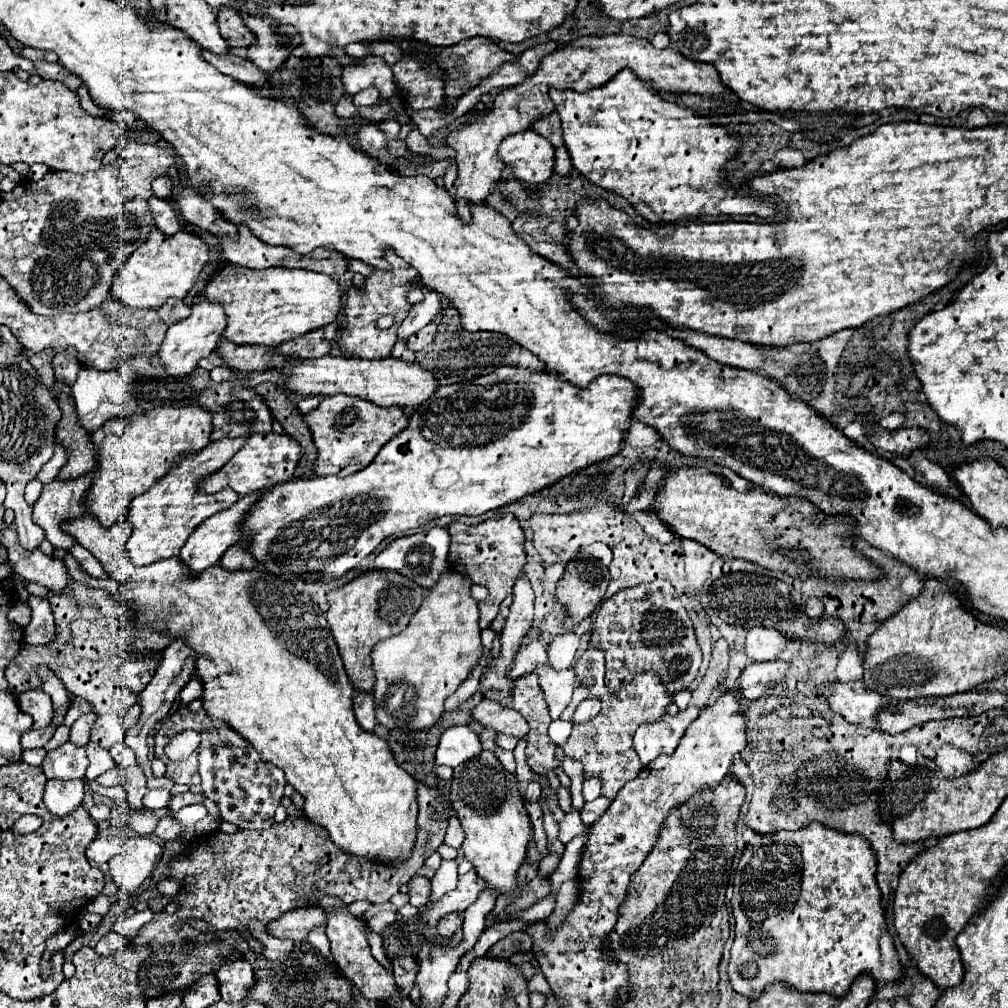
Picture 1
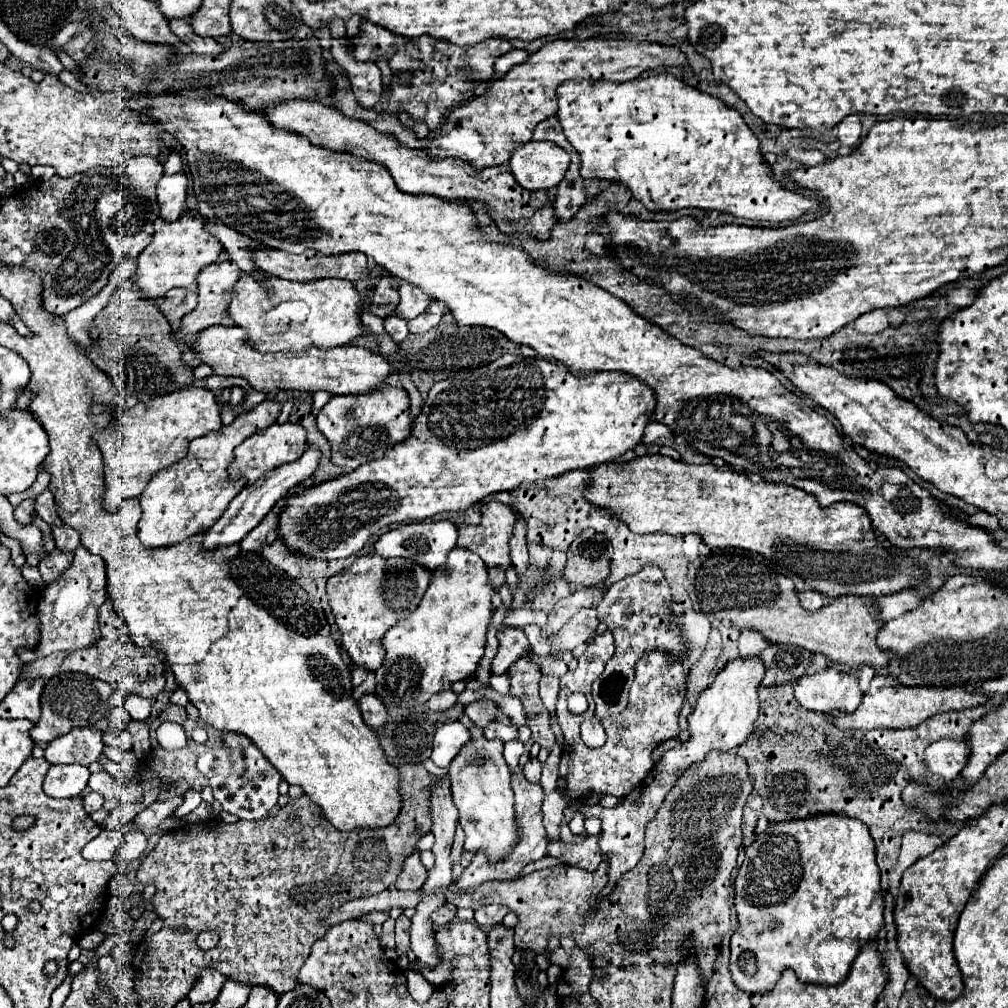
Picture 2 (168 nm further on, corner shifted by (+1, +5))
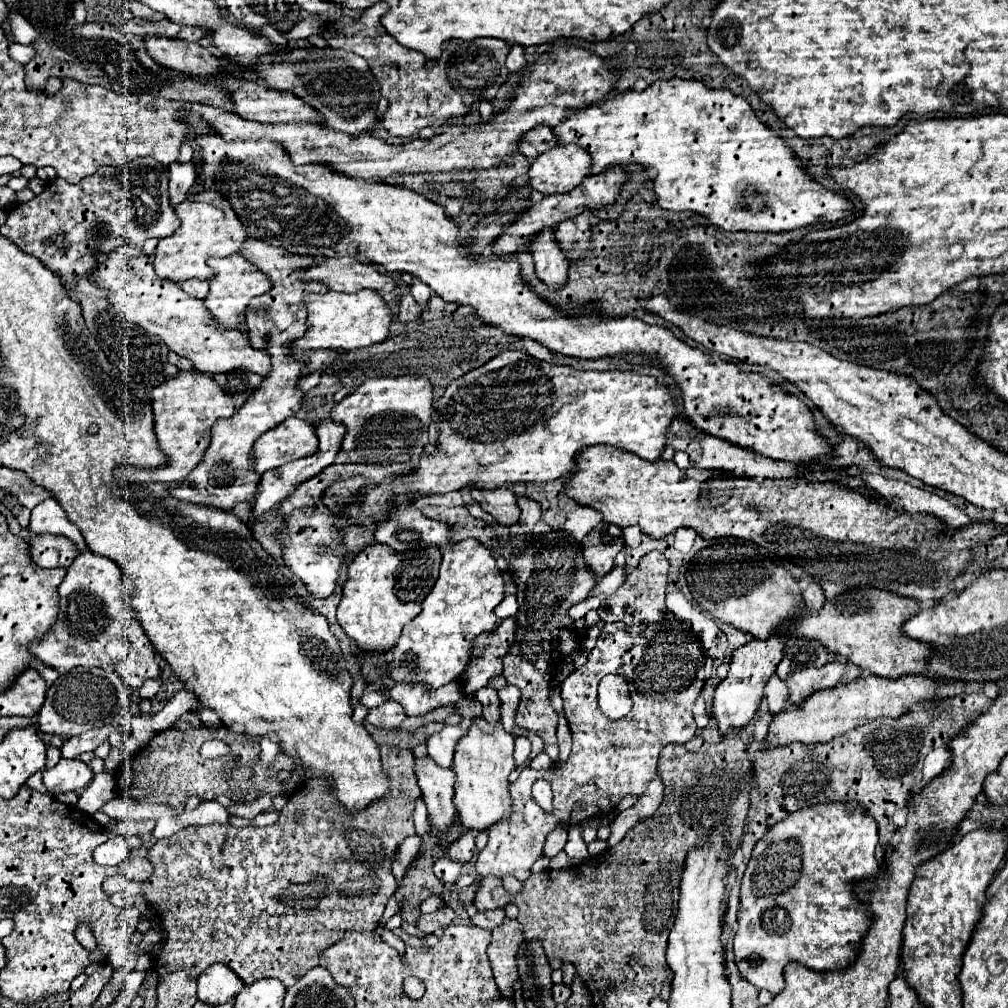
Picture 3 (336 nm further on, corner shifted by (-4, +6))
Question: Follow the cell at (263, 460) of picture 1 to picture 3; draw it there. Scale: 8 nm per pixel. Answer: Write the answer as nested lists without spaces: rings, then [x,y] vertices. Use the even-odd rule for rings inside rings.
[[[292,416],[256,440],[252,448],[254,468],[258,474],[262,474],[292,460],[312,456],[316,450],[318,438],[314,426],[302,418]]]

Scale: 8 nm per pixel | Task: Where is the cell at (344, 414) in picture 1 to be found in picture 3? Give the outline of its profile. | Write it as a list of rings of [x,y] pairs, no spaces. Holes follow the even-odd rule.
[[[424,376],[370,378],[342,402],[334,404],[330,416],[346,426],[342,450],[350,454],[350,462],[360,464],[394,464],[422,456],[428,444],[428,424],[432,414],[432,384]]]

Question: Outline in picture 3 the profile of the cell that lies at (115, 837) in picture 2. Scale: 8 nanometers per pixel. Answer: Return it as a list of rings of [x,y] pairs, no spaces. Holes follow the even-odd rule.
[[[110,836],[104,844],[100,844],[94,850],[94,862],[104,866],[116,866],[120,864],[130,852],[126,836]]]

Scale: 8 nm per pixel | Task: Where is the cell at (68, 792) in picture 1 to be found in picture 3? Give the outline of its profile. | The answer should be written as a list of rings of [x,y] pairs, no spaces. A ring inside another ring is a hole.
[[[60,758],[60,762],[54,768],[44,770],[44,786],[46,790],[56,796],[70,790],[84,790],[94,778],[94,772],[82,762],[82,760],[66,760]]]

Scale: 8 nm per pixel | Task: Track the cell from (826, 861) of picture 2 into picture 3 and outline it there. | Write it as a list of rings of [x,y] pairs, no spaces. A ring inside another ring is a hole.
[[[856,802],[816,804],[788,814],[772,826],[762,840],[756,842],[742,878],[738,932],[734,936],[734,954],[740,976],[758,990],[768,990],[776,996],[784,990],[782,968],[788,962],[800,962],[814,972],[838,972],[848,968],[856,960],[864,934],[872,924],[868,904],[860,904],[856,886],[860,882],[872,882],[878,876],[880,864],[874,856],[876,846],[876,822]]]

